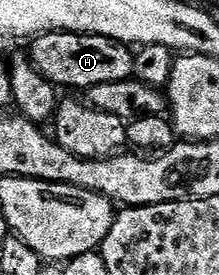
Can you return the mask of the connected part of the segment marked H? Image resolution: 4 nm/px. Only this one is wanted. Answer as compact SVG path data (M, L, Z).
M41 32L31 41L31 44L32 65L49 82L61 89L87 90L94 86L102 86L102 82L122 82L133 79L133 49L118 40L111 40L105 36L89 36L82 32Z

